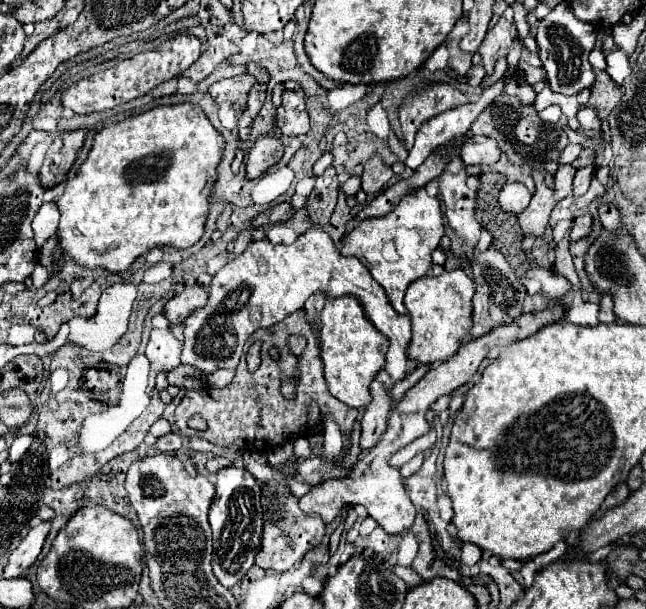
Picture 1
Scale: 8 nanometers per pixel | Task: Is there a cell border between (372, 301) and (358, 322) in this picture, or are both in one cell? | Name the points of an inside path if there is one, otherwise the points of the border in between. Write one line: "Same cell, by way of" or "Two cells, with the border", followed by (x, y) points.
Two cells, with the border (328, 296), (354, 296), (361, 301), (369, 320), (377, 327), (380, 333), (383, 333), (388, 338), (388, 343), (390, 343), (384, 369)

